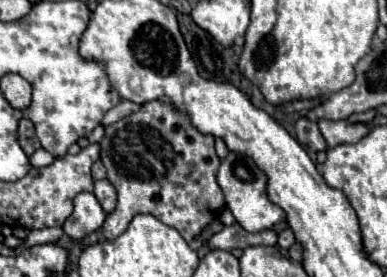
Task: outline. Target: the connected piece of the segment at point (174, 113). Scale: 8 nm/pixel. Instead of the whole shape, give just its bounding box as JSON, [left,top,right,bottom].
[100,100,224,242]

